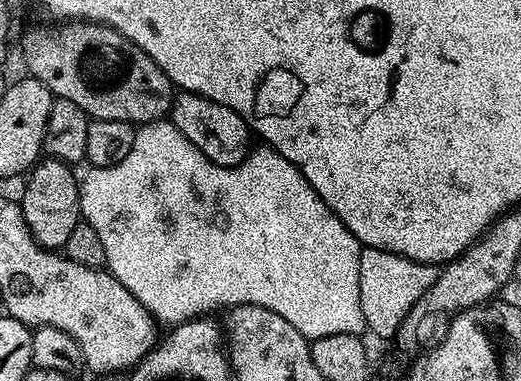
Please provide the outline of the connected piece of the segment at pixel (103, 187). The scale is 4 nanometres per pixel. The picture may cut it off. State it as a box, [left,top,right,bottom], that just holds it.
[78,118,366,341]

